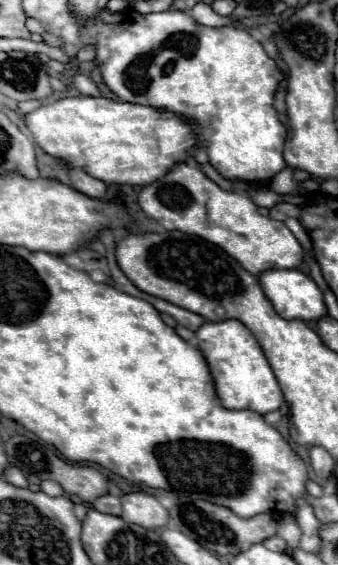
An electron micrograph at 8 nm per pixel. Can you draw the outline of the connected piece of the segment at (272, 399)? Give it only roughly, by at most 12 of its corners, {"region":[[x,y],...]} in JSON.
{"region":[[206,321],[194,343],[222,407],[258,415],[282,405],[254,335]]}

